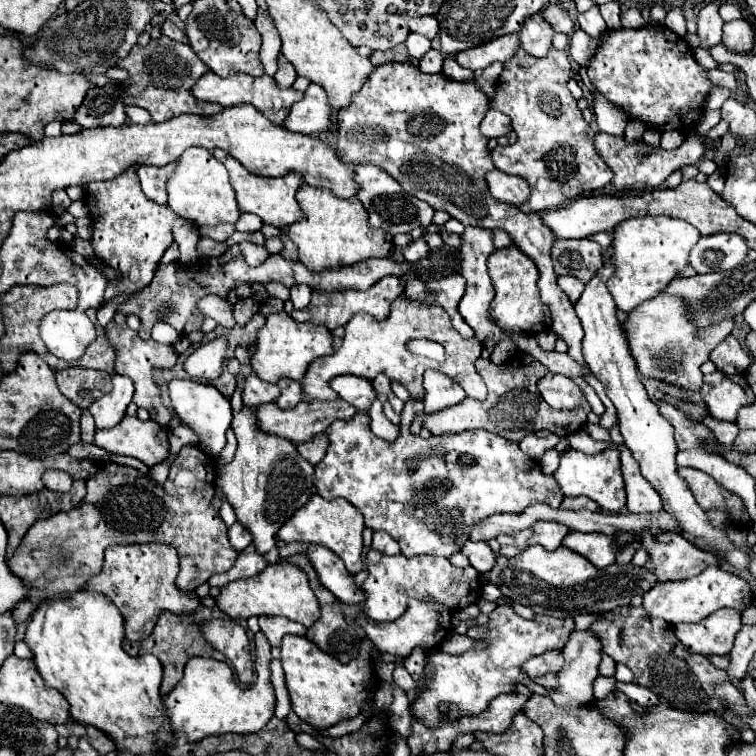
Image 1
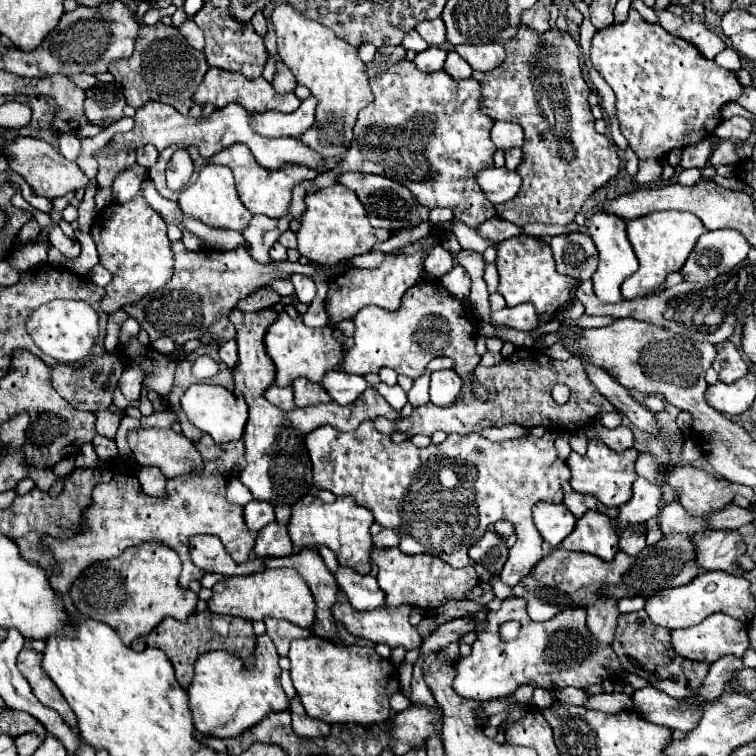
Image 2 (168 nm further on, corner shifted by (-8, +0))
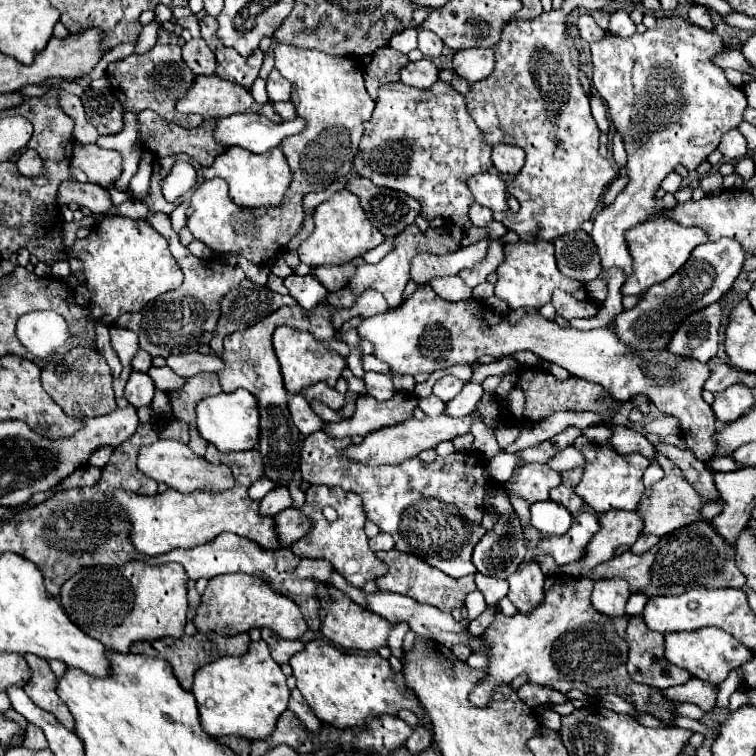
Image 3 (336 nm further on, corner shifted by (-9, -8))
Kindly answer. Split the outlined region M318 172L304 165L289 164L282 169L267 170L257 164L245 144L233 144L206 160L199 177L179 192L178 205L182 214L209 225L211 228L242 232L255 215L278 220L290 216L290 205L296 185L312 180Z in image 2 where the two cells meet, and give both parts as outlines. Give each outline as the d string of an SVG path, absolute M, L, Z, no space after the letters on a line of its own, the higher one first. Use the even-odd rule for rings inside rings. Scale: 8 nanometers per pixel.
M233 144L221 150L208 159L213 164L225 165L231 169L235 177L237 193L242 205L245 205L253 216L265 215L278 220L280 217L290 216L290 205L296 185L302 181L312 180L318 172L308 169L304 165L289 164L282 169L267 170L257 164L255 157L245 144Z
M206 160L201 165L198 176L195 183L186 185L179 192L178 205L181 206L182 214L201 221L211 228L242 232L253 219L253 215L245 205L242 205L231 169Z

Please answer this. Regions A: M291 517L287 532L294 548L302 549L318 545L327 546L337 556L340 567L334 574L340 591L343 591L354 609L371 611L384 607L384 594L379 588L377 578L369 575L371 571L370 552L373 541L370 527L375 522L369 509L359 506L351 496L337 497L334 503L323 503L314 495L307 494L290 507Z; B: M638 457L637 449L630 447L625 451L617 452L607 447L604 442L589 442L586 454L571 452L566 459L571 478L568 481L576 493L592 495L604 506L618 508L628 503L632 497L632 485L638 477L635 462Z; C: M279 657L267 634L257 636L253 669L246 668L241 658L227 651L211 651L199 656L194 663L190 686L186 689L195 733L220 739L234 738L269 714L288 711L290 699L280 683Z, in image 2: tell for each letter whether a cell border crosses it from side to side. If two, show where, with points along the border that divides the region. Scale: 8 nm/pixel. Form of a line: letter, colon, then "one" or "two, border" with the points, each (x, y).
A: two, border (340, 566), (350, 566), (362, 574), (367, 574)
B: one
C: one

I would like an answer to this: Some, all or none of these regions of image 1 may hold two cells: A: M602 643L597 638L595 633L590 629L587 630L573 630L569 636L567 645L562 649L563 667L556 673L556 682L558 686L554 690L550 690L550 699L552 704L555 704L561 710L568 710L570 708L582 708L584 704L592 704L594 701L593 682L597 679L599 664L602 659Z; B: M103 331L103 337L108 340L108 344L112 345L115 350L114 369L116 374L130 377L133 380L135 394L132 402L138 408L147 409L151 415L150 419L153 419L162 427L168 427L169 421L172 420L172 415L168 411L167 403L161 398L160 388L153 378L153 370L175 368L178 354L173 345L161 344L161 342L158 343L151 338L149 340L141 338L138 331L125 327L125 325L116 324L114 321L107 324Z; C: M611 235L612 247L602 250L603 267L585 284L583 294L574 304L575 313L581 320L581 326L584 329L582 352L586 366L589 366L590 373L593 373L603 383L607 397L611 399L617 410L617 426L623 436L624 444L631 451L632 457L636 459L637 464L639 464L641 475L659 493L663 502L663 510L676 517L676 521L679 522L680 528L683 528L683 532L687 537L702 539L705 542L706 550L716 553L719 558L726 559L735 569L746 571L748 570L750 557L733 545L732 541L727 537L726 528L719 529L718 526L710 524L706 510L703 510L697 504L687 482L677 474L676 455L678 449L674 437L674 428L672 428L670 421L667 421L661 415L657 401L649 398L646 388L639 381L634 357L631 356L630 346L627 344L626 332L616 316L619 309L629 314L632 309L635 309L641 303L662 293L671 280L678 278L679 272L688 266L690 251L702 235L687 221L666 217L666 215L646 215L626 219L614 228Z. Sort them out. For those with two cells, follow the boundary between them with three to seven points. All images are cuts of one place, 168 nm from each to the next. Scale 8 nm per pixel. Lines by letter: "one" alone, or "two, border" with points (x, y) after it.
A: one
B: one
C: two, border (612, 247), (611, 261), (614, 264), (615, 270), (606, 281), (606, 287), (618, 309)

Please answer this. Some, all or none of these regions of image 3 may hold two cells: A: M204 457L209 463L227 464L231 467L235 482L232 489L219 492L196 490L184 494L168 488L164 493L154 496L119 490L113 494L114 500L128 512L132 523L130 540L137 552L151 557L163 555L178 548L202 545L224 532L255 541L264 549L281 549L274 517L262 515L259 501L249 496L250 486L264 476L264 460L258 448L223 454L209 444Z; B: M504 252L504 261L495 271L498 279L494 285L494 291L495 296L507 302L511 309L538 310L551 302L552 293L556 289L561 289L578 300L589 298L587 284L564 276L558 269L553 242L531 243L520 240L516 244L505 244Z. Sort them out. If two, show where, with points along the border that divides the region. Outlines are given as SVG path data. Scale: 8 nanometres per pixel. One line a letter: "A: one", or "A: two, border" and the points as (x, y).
A: one
B: one

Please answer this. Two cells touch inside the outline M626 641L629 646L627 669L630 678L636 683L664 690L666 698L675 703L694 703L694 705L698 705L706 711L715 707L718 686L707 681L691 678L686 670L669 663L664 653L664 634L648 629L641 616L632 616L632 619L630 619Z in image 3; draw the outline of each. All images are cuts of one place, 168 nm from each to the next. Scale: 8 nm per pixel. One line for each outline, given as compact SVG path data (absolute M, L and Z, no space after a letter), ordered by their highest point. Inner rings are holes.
M632 616L630 619L626 641L629 646L629 655L627 659L627 669L632 680L650 687L657 687L661 690L667 690L673 686L686 683L691 679L691 675L686 670L672 665L665 658L664 653L664 634L651 631L641 616Z
M691 678L686 683L664 690L666 698L675 703L694 703L706 711L715 707L718 686L707 681Z

